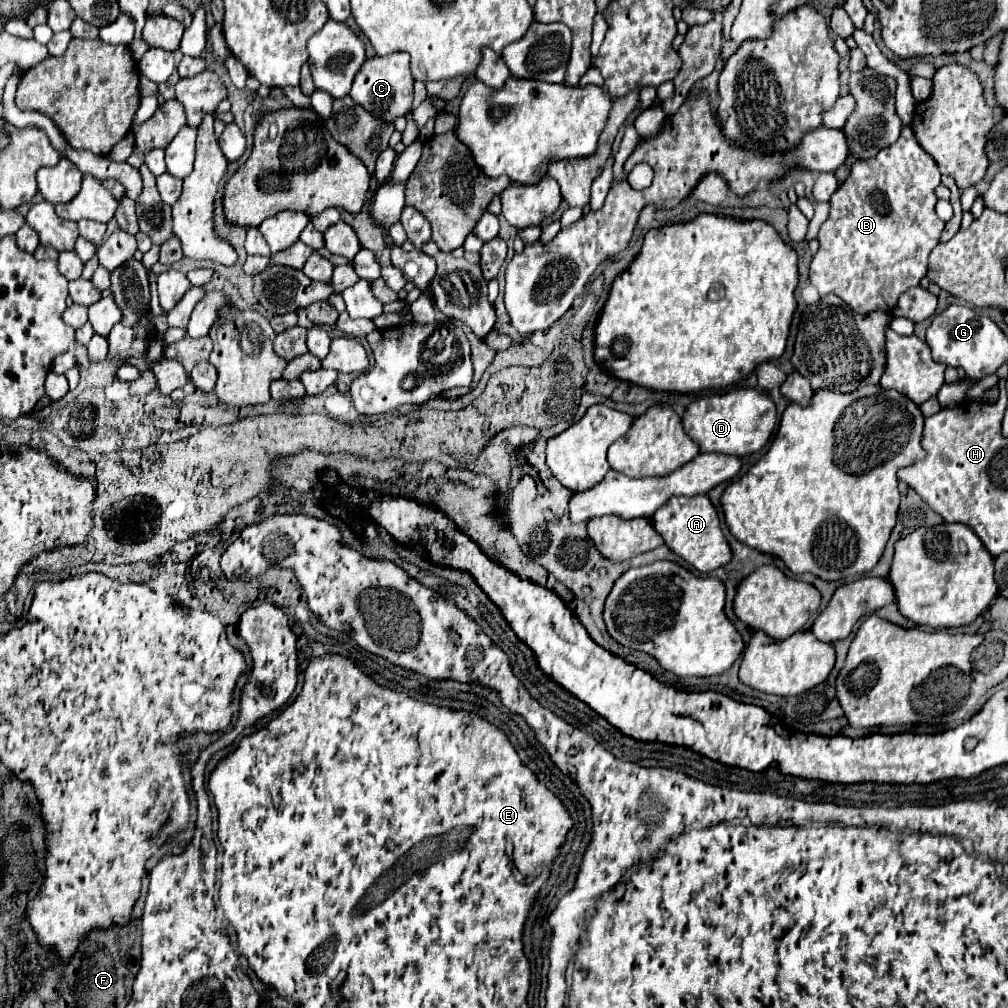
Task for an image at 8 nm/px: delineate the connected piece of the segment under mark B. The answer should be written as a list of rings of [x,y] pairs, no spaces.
[[[909,125],[903,127],[901,137],[895,145],[881,149],[873,159],[857,161],[851,167],[845,183],[831,197],[831,211],[827,221],[819,229],[819,251],[811,261],[811,285],[817,287],[819,295],[837,295],[853,311],[891,313],[901,293],[917,287],[927,275],[927,255],[939,243],[945,223],[935,215],[935,187],[941,183],[941,173],[935,159],[921,149]]]

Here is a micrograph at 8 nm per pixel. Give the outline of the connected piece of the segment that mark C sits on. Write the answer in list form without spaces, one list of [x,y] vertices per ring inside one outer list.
[[[393,53],[387,57],[373,57],[367,59],[361,67],[361,71],[355,75],[351,93],[353,101],[361,105],[365,111],[369,111],[373,117],[393,123],[399,115],[409,113],[411,109],[411,97],[413,97],[413,77],[409,71],[409,55],[405,53]]]

